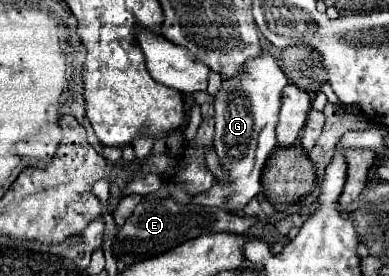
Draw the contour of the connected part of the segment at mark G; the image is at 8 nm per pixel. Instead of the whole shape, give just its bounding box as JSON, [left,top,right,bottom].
[192,52,288,214]

